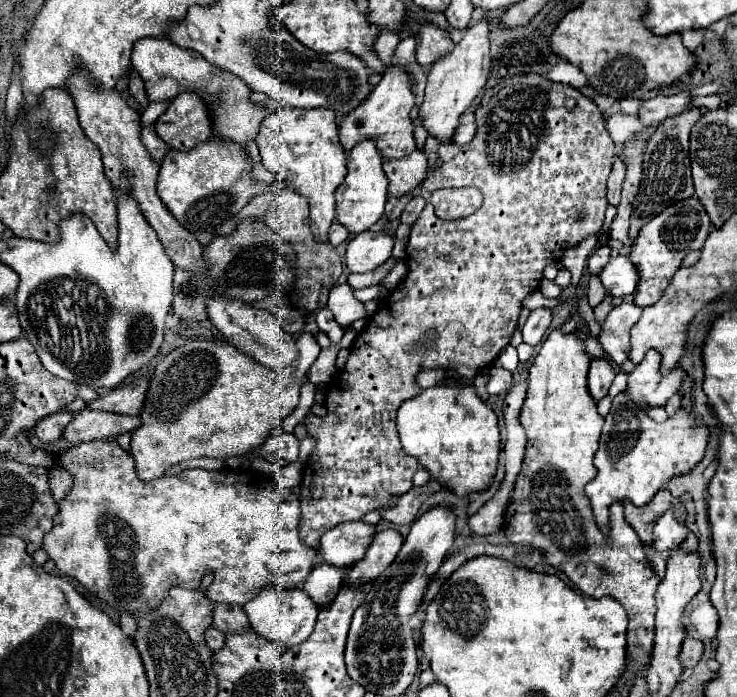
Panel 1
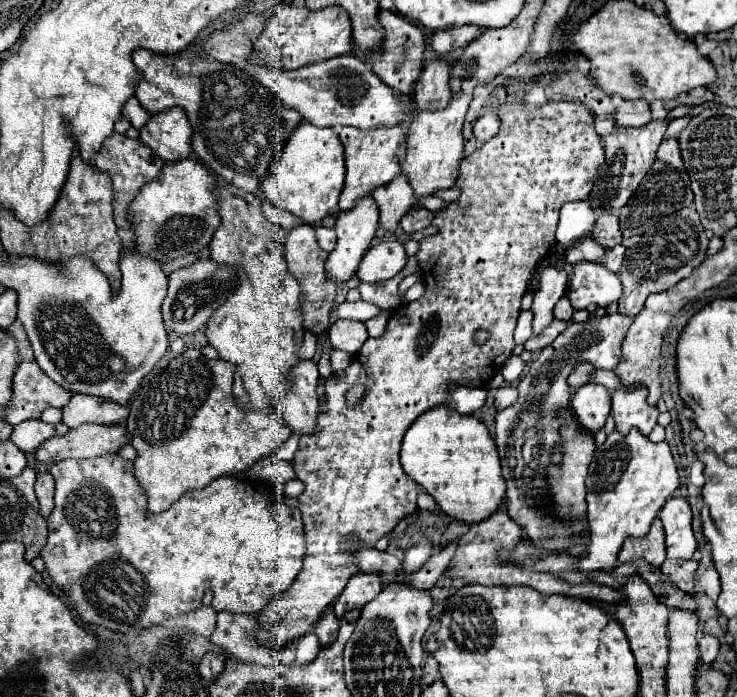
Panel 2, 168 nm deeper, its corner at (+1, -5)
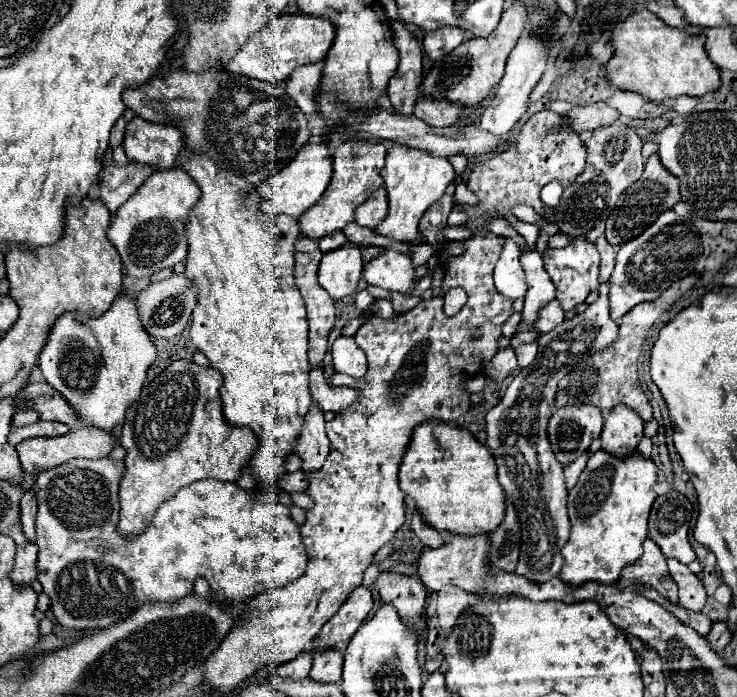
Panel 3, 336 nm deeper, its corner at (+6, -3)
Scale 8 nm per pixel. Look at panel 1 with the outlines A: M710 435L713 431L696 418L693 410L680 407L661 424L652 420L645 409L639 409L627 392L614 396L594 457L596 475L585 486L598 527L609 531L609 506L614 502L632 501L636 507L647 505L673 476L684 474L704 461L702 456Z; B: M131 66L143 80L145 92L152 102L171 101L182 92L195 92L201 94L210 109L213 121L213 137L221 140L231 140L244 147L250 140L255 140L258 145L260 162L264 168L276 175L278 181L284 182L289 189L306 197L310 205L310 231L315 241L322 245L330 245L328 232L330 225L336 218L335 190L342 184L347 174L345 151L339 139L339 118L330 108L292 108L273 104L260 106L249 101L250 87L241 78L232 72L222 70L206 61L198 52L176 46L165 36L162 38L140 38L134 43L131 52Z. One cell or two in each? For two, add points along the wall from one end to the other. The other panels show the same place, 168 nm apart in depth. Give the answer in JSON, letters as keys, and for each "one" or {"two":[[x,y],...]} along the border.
{"A":"one","B":{"two":[[275,104],[274,108],[259,123],[254,139]]}}

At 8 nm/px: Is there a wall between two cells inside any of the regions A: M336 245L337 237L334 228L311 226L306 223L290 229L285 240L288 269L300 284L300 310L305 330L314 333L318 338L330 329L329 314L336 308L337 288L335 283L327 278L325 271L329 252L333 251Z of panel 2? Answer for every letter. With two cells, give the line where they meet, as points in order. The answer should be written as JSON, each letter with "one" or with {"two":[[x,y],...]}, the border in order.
{"A":{"two":[[314,226],[314,233],[318,244],[328,252]]}}

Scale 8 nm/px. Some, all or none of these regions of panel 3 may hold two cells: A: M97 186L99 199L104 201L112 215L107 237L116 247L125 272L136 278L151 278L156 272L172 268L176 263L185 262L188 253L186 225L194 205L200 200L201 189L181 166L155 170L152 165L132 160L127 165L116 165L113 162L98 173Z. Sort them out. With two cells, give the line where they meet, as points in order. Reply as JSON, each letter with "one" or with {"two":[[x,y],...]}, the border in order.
{"A":{"two":[[155,170],[134,193],[113,215]]}}

